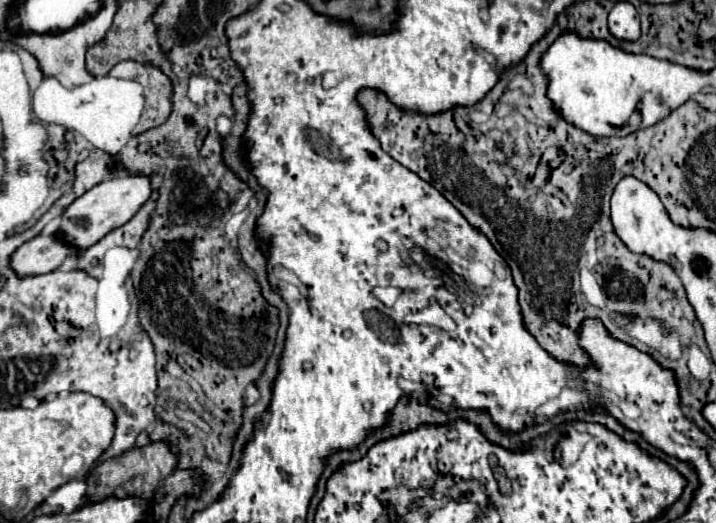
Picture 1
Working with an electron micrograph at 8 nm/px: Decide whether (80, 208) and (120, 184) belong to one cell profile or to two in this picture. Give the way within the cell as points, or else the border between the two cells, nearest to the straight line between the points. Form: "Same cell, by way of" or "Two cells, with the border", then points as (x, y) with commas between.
Same cell, by way of (91, 209)

